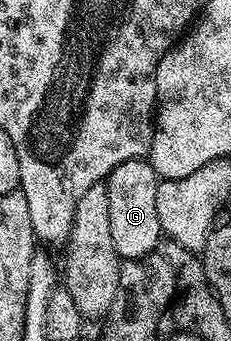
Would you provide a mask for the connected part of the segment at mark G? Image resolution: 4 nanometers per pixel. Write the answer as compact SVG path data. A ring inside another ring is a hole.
M141 158L114 166L106 181L110 194L110 238L114 238L114 250L126 260L141 260L162 243L158 222L158 186L161 177L156 175L151 163Z

